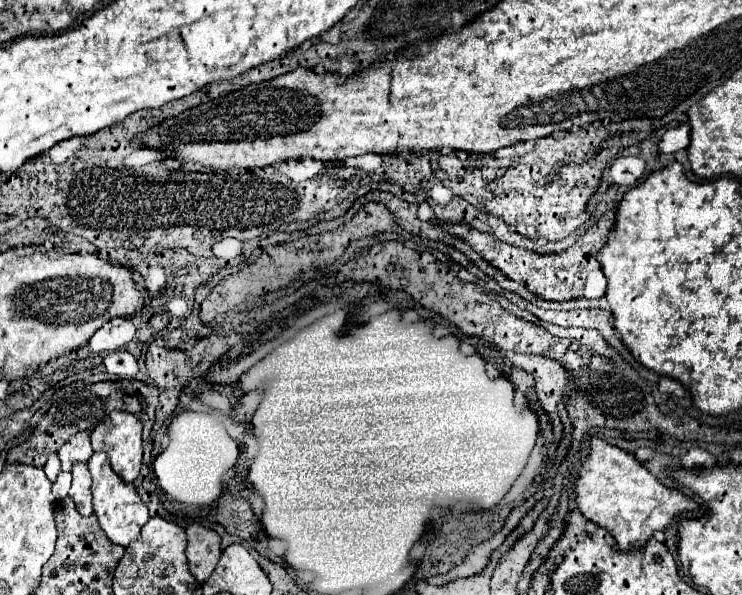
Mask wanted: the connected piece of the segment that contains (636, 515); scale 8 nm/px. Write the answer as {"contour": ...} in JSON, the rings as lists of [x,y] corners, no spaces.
{"contour":[[[600,438],[590,440],[590,454],[578,470],[574,482],[576,504],[586,520],[606,528],[620,550],[644,548],[652,532],[664,530],[672,518],[684,510],[698,510],[698,504],[684,496],[680,490],[672,490],[656,480],[634,454],[620,450]]]}

